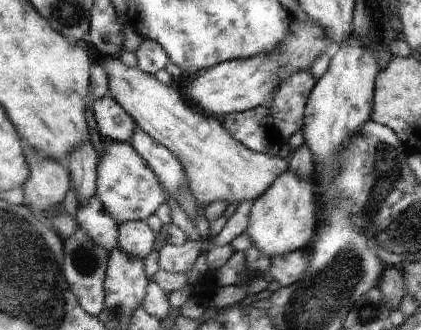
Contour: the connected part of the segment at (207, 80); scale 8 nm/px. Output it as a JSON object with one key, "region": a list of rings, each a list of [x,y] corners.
{"region":[[[301,16],[300,20],[293,20],[287,38],[275,50],[271,50],[267,54],[261,53],[253,57],[246,57],[245,59],[222,59],[219,64],[199,72],[199,76],[196,76],[193,82],[189,82],[189,86],[185,88],[185,96],[194,105],[201,106],[210,116],[219,116],[219,118],[231,113],[253,110],[257,106],[270,107],[273,100],[273,92],[281,86],[283,80],[287,80],[291,74],[295,74],[299,70],[310,70],[316,57],[322,54],[331,54],[335,48],[336,45],[332,44],[331,40],[327,38],[327,34],[325,34],[325,30],[321,26],[313,24],[309,18]]]}

